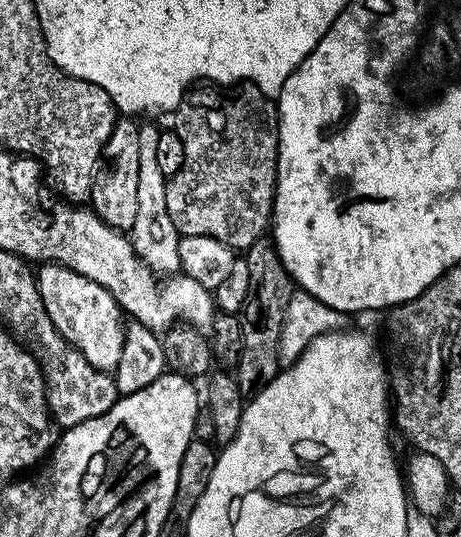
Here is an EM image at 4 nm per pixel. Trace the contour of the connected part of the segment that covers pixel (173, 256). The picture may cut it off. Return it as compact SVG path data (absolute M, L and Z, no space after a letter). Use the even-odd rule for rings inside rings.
M138 125L140 139L140 179L136 190L136 223L128 230L138 260L147 265L156 275L174 275L180 270L180 236L178 228L168 215L168 195L166 194L167 178L156 163L156 139L159 126Z

